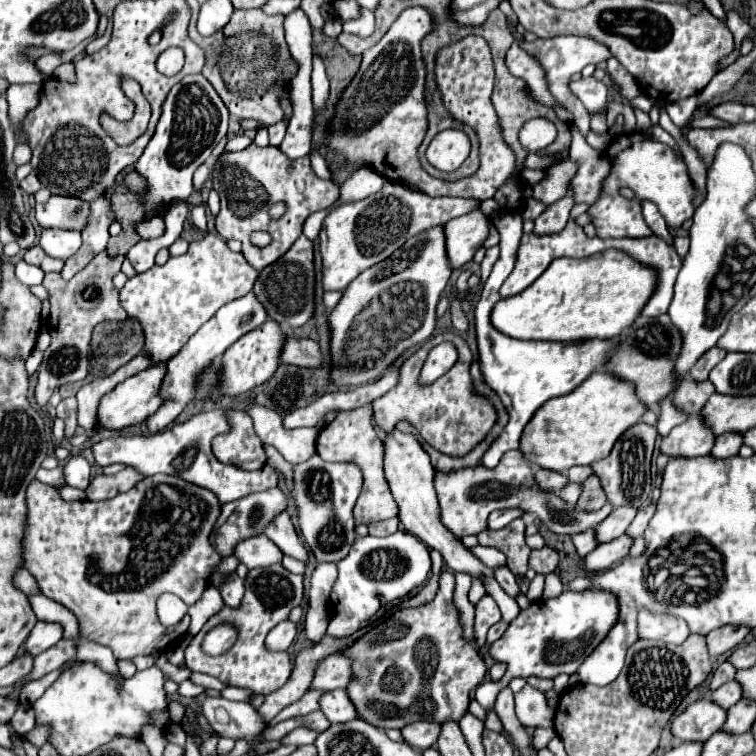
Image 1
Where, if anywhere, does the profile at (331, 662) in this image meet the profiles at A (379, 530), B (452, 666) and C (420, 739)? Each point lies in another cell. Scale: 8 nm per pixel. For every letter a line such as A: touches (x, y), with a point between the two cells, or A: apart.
A: apart
B: touches (353, 668)
C: apart

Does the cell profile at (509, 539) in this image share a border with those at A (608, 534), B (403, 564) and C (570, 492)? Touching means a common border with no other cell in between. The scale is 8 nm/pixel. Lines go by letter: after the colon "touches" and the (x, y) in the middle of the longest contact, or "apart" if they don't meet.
A: apart
B: apart
C: apart

